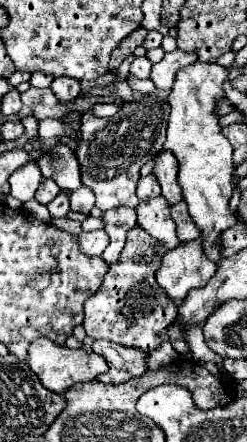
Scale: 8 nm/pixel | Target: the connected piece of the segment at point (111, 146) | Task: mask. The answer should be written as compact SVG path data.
M155 94L127 102L113 118L95 118L89 112L83 114L77 158L81 164L81 180L95 192L95 206L99 210L105 212L119 206L135 208L139 204L139 198L135 194L139 168L163 150L167 114L169 104Z

